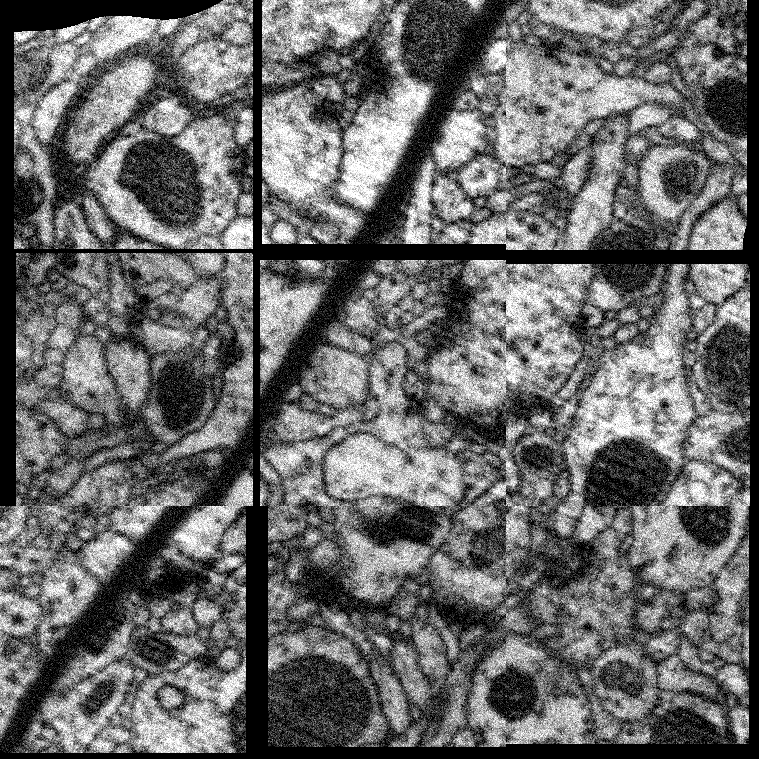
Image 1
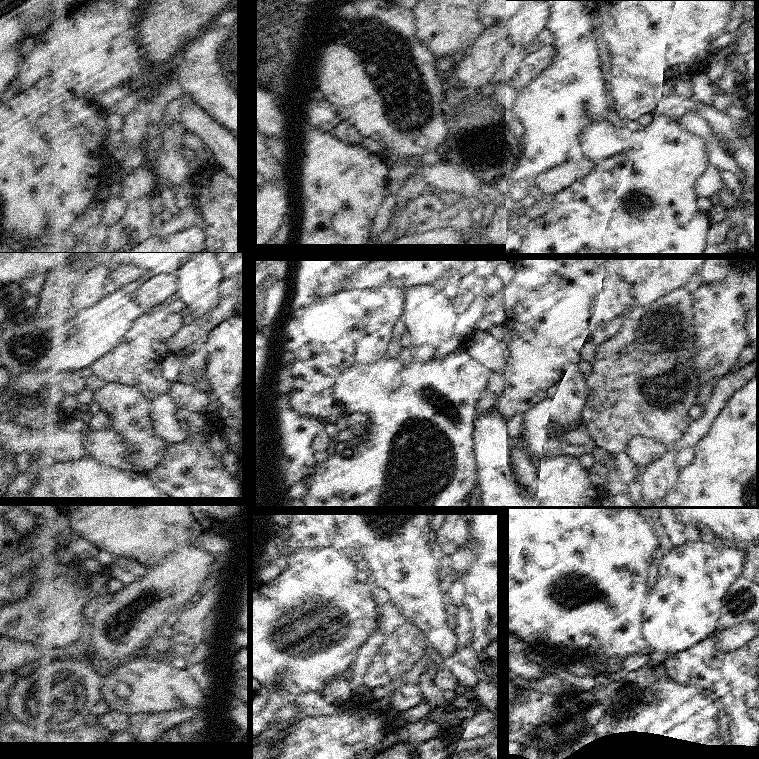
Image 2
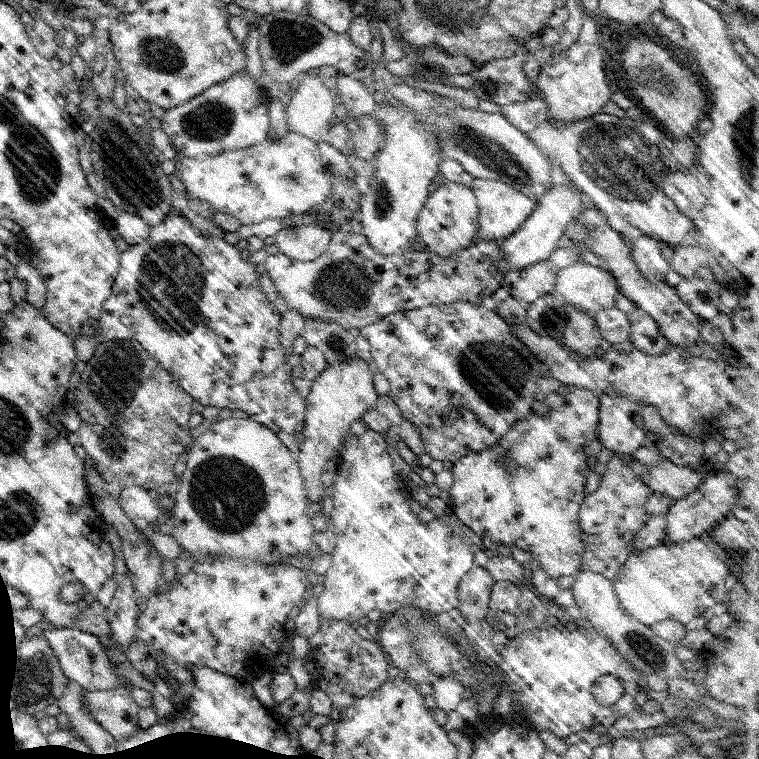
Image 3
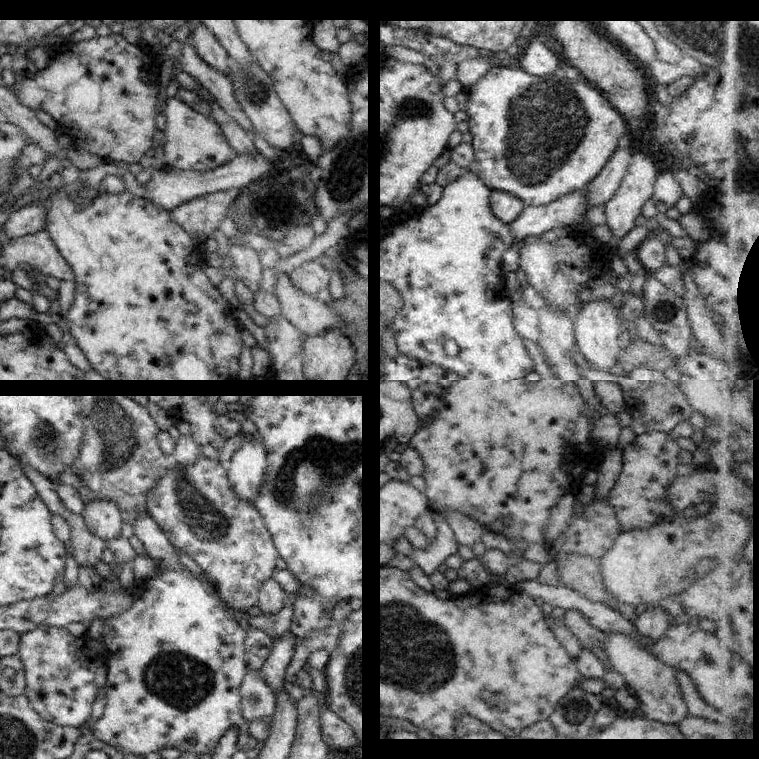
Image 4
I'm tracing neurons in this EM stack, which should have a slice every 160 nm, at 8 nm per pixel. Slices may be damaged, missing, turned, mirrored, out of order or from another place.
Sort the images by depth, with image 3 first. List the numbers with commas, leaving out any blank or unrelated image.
3, 2, 4, 1

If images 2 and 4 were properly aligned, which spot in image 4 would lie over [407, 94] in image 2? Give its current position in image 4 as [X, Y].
[345, 167]

